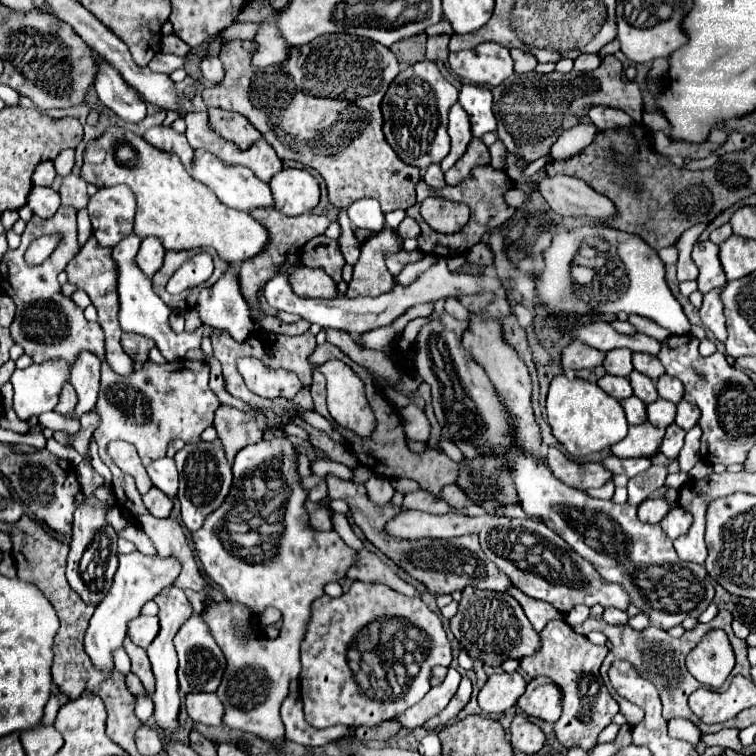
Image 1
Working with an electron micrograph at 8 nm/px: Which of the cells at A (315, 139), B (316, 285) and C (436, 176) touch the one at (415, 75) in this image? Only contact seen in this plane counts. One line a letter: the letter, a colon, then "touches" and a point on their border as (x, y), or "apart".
A: touches (384, 135)
B: apart
C: touches (430, 164)

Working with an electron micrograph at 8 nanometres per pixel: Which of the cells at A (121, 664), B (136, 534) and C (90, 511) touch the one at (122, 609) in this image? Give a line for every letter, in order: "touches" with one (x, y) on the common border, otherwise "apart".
A: touches (113, 658)
B: touches (146, 554)
C: touches (112, 581)

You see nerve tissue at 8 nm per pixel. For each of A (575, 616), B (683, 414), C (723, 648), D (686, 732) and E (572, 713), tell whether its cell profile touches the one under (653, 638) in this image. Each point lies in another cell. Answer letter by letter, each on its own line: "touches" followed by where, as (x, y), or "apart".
A: touches (581, 622)
B: apart
C: touches (698, 643)
D: touches (686, 719)
E: touches (605, 684)

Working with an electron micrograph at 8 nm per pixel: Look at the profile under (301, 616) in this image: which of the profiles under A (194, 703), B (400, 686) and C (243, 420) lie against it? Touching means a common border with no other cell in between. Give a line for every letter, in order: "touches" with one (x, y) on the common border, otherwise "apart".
A: touches (222, 706)
B: touches (305, 636)
C: touches (245, 446)

